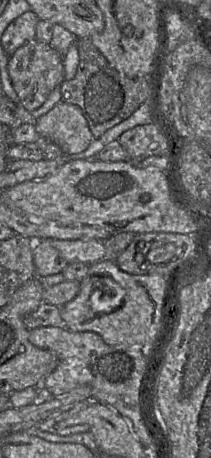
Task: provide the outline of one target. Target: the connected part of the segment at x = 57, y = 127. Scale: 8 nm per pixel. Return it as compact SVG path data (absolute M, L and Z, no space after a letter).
M63 100L39 117L35 127L66 155L85 151L95 139L81 109Z

